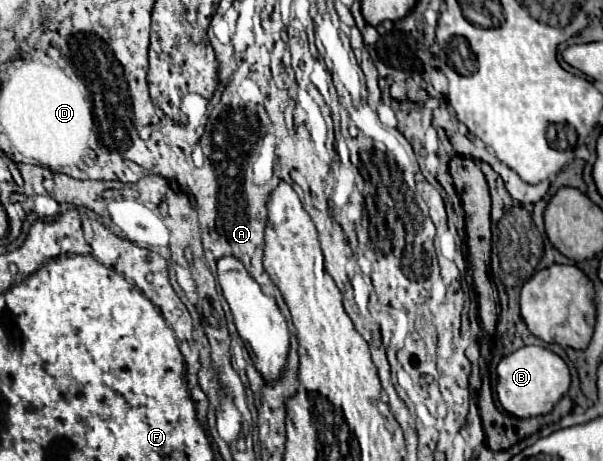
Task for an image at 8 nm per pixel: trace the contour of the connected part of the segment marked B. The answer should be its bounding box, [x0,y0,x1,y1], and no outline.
[497,345,571,417]

